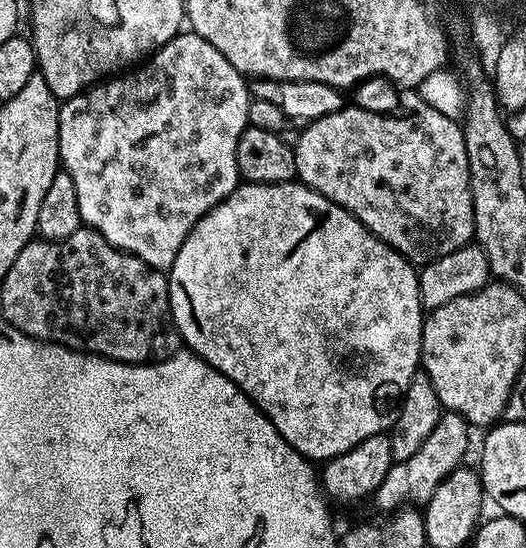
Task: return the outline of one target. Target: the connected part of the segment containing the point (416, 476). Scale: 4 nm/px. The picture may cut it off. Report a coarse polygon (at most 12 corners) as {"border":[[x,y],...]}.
{"border":[[444,412],[373,494],[379,509],[426,506],[440,475],[464,464],[466,419]]}

